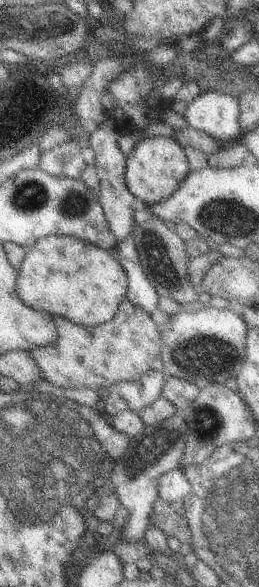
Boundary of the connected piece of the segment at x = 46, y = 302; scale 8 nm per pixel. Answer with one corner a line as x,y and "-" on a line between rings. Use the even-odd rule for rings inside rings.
49,235
44,239
38,239
36,245
27,250
16,281
16,291
24,305
53,316
65,317
72,323
83,326
99,326
112,319
118,308
127,300
128,290
128,275
114,253
77,237
61,235

